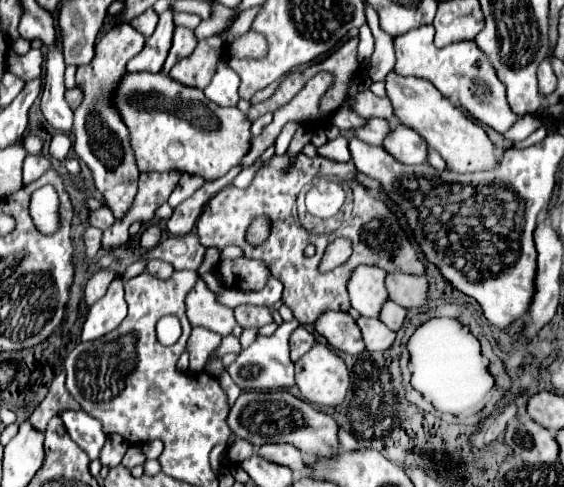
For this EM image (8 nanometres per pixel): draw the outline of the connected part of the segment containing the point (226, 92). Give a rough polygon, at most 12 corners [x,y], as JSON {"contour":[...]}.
{"contour":[[218,63],[206,97],[222,107],[240,101],[238,75]]}

